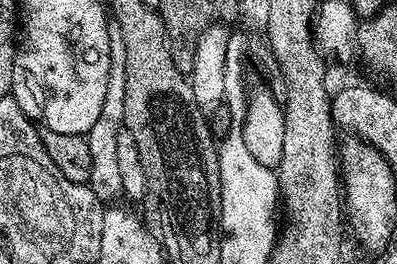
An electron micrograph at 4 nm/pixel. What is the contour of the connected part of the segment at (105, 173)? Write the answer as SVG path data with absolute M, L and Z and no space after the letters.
M113 22L108 23L109 50L111 51L111 65L109 66L109 86L105 90L105 106L101 106L101 114L97 122L86 132L89 142L89 154L93 154L93 167L88 180L97 198L104 204L116 201L123 193L121 182L121 162L117 162L117 134L125 129L123 119L125 118L125 42L121 38L121 30Z

